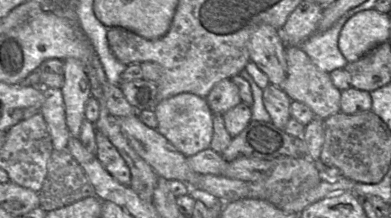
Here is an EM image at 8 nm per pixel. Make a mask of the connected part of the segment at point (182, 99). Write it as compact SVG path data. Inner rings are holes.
M180 93L158 101L153 108L160 132L186 157L210 147L213 135L213 114L205 98L192 93Z

